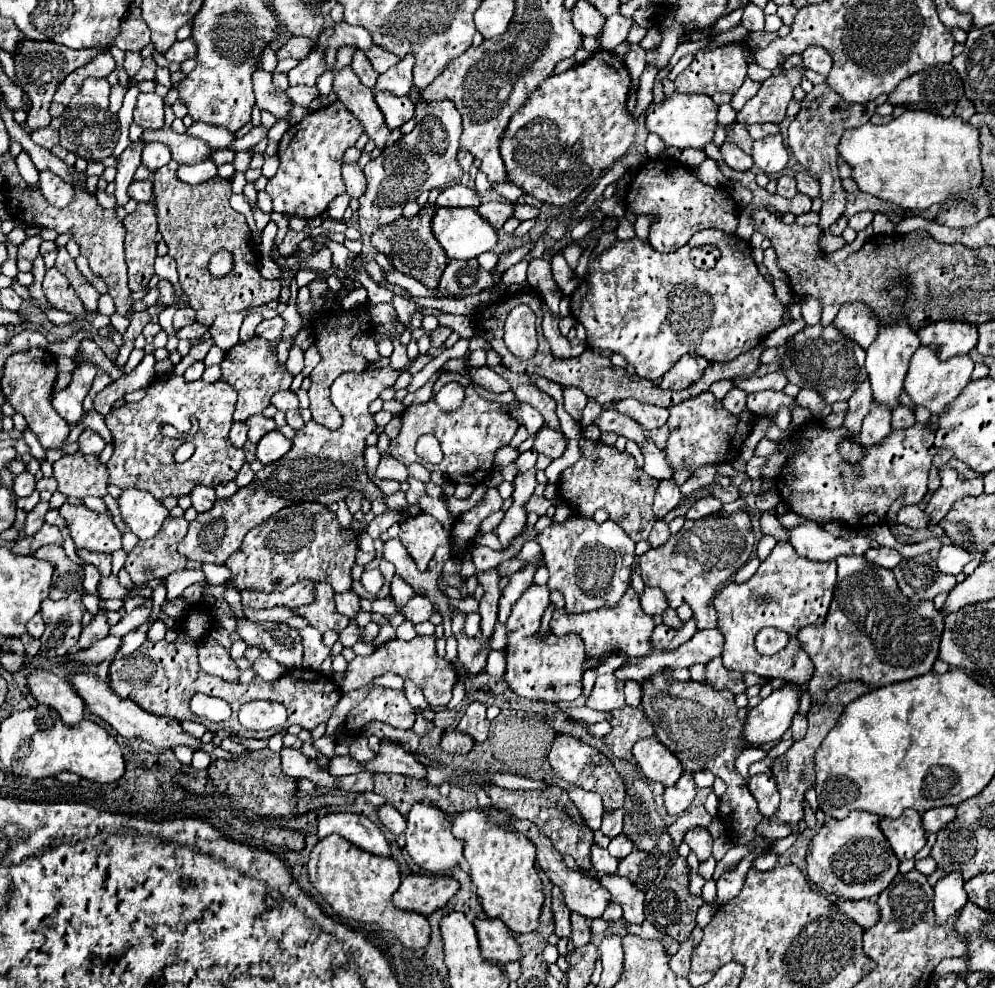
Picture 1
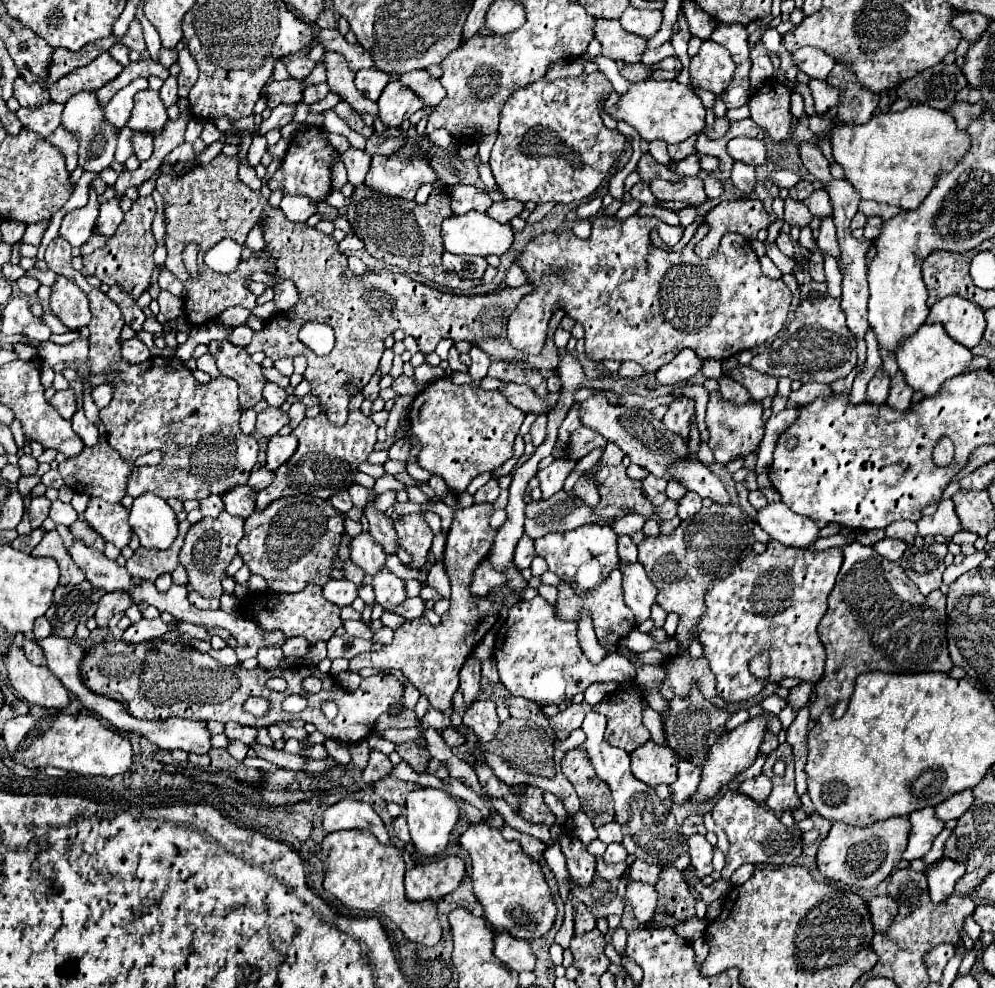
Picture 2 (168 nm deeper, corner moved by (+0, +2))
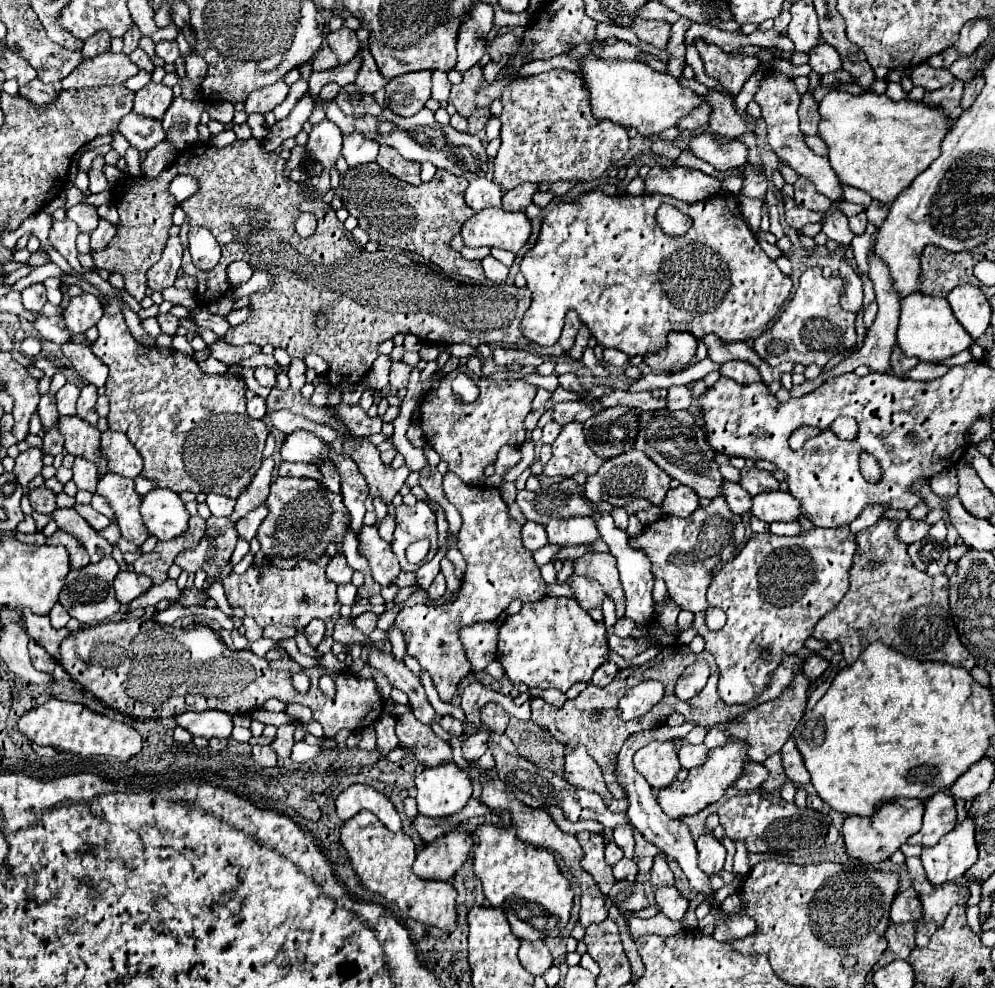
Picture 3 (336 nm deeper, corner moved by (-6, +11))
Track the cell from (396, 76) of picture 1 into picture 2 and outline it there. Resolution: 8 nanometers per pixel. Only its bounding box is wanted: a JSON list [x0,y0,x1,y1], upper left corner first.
[398,71,444,105]

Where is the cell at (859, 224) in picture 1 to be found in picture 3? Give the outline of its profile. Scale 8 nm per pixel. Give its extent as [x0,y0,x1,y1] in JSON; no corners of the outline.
[850,212,868,236]

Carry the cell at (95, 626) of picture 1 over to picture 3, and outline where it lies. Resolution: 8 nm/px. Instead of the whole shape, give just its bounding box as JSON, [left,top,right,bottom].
[114,572,152,604]

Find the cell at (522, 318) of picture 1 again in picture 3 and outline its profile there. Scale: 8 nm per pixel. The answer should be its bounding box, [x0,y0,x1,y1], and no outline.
[520,190,792,356]

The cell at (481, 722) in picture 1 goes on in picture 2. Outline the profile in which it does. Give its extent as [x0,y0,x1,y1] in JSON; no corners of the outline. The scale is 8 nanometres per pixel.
[462,701,500,743]

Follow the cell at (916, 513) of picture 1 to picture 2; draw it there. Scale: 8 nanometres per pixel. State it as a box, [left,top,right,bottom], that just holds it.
[918,499,960,537]

